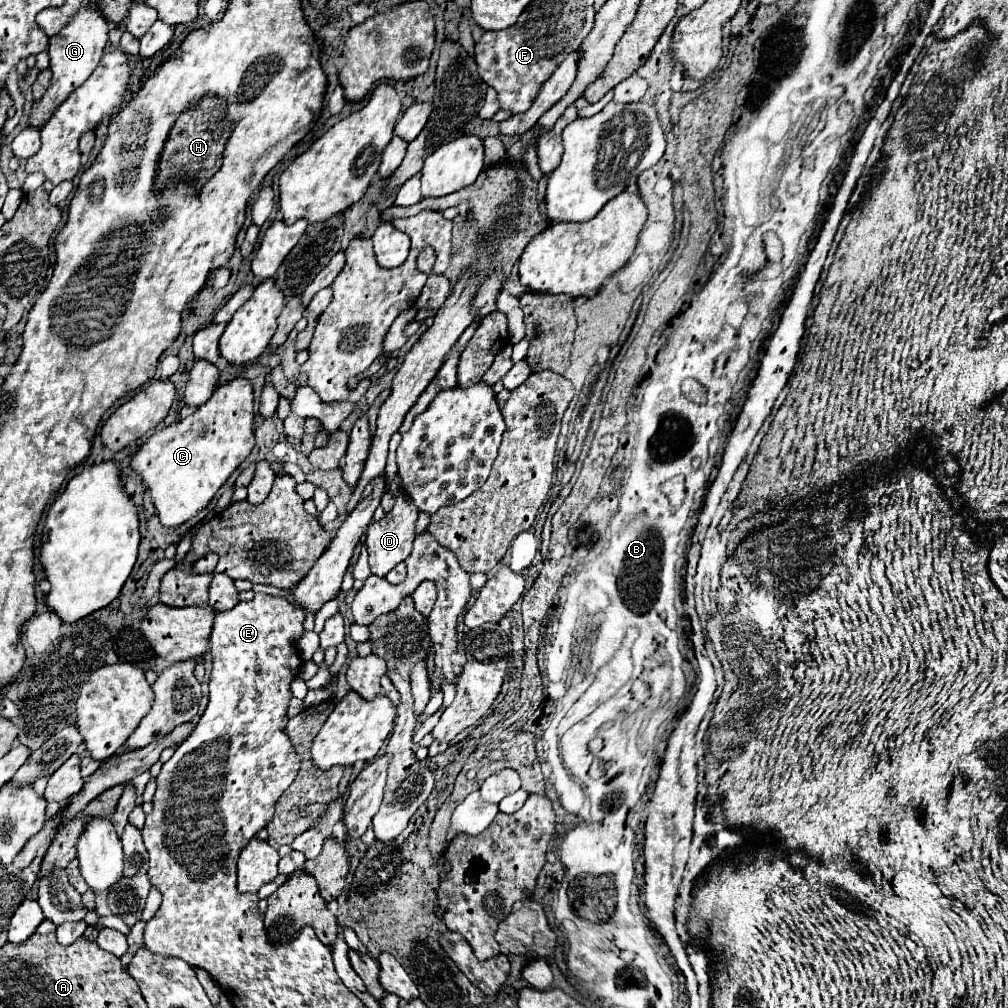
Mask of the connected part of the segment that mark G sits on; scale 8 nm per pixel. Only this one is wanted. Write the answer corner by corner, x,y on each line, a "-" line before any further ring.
92,1
86,9
78,11
72,21
68,23
68,27
64,27
58,35
50,37
48,43
48,53
50,53
50,69
52,69
52,81
46,89
46,93
42,95
40,101
34,101
32,111
30,111
30,125
40,129
46,119
50,119
50,113
54,113
54,109
76,89
80,87
90,73
98,67
98,61
102,57
102,51
106,47
108,41
108,23
102,19
102,13
98,13
96,9
96,1

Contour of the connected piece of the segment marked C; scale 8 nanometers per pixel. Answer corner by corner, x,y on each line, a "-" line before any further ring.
234,379
218,387
190,417
154,433
136,451
130,467
150,491
162,527
176,529
206,509
216,491
250,455
256,445
252,405
252,383
248,379

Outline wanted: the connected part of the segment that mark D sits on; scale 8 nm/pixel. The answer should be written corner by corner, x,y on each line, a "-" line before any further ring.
400,495
400,497
396,497
394,509
382,521
374,521
368,527
364,543
366,543
366,551
368,551
370,569
374,575
386,577
386,573
390,573
398,563
406,561
406,557
410,555
410,549
412,549
412,541
416,537
416,533
414,533
416,519
418,519
418,509
414,509
414,503
410,501
410,497

